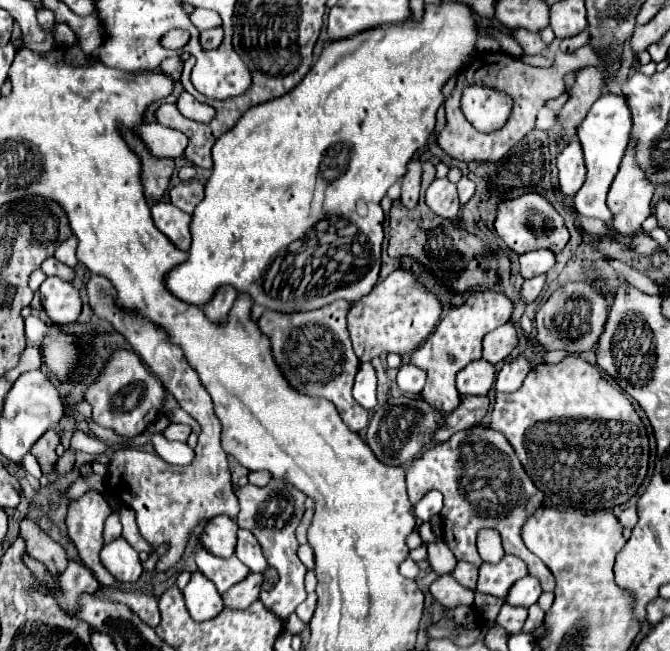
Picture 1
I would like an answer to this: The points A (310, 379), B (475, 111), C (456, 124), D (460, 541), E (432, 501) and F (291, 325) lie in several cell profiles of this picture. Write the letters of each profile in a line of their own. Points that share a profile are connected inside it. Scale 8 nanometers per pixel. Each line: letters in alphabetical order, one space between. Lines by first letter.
A F
B
C
D
E

